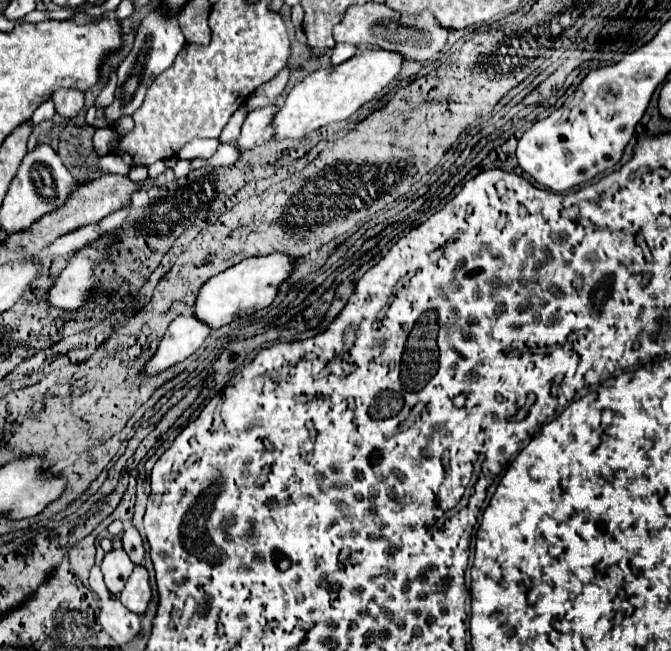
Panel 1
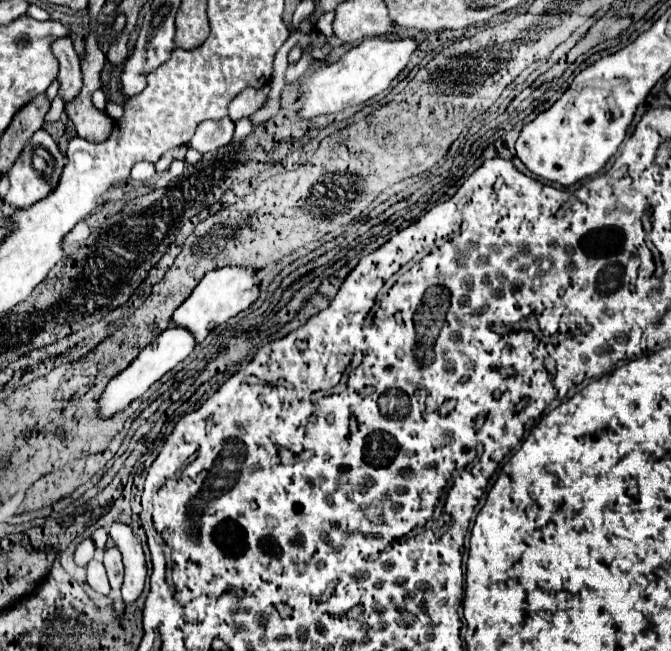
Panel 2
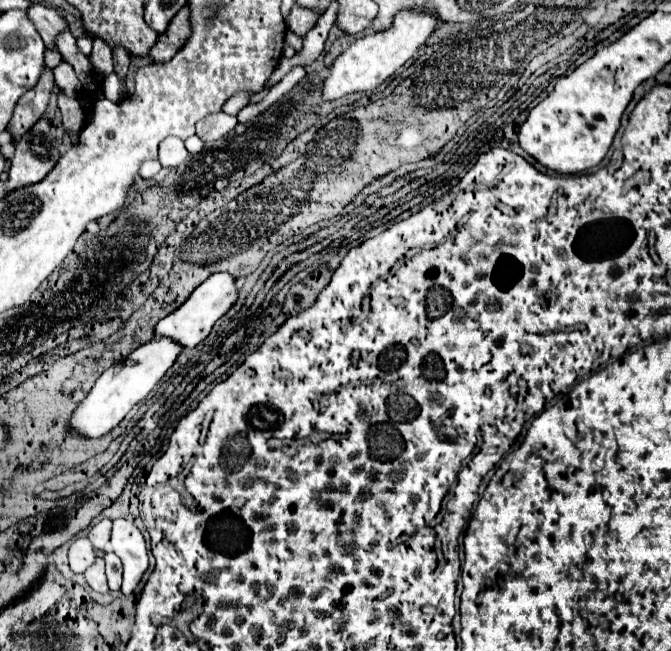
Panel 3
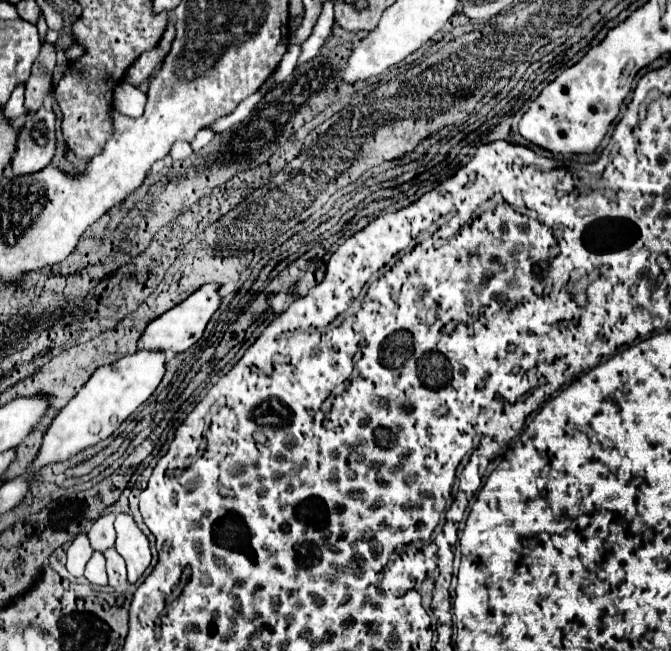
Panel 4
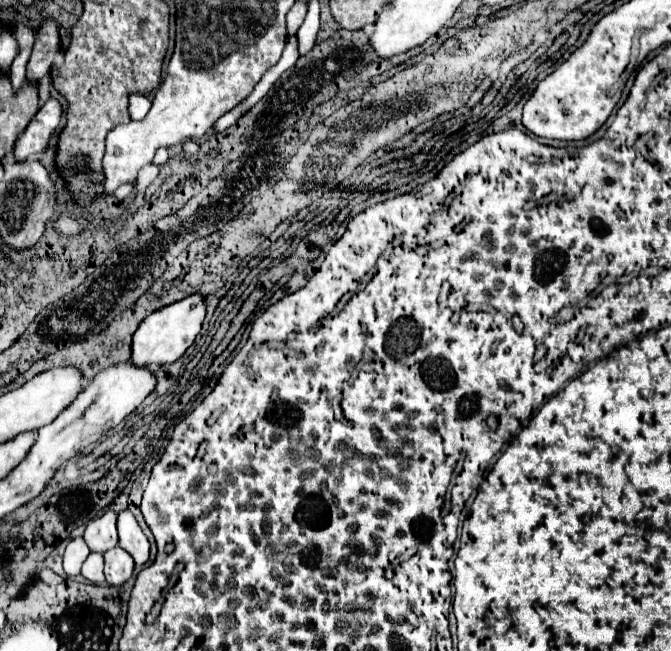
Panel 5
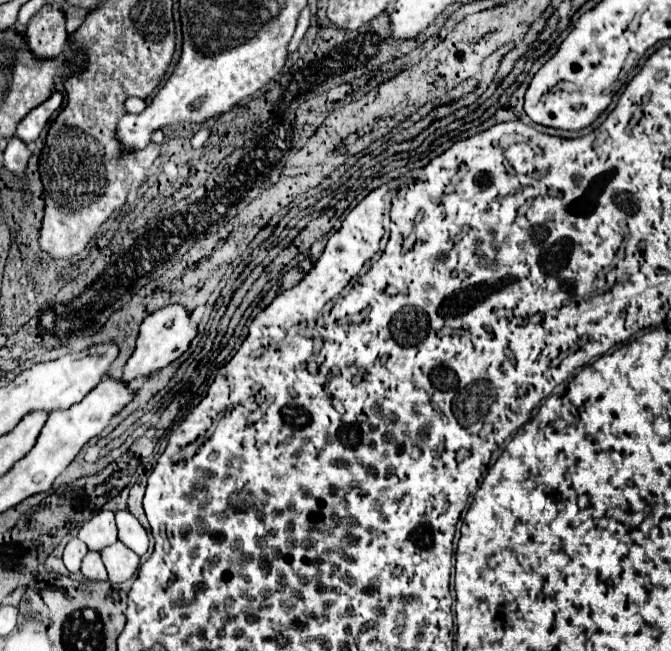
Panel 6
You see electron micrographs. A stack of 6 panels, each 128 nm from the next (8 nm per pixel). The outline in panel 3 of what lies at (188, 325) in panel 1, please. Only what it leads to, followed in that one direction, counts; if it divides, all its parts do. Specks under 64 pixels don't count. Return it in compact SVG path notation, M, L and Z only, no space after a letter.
M156 336L152 342L136 348L126 362L118 362L104 370L100 378L94 382L92 390L88 396L78 404L78 408L72 412L68 420L68 432L76 430L84 438L102 438L106 436L112 428L116 428L124 417L138 402L142 402L150 390L160 382L160 378L166 374L166 370L174 364L178 358L180 348L176 346L174 340Z

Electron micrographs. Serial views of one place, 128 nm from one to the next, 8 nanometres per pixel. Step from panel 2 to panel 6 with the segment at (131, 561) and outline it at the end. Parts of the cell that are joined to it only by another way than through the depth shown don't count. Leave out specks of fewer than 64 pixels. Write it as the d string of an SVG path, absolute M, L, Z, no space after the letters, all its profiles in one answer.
M128 510L116 512L116 526L118 540L134 550L138 556L144 556L148 550L148 532L144 530L144 526Z

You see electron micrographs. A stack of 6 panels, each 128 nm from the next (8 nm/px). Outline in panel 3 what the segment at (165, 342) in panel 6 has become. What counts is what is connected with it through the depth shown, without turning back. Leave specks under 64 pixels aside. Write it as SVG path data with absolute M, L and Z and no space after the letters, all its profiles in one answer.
M220 272L220 274L212 274L206 282L202 282L192 294L190 298L180 306L176 308L172 314L168 314L166 318L162 318L154 332L156 336L166 336L166 338L172 338L176 344L180 344L182 348L194 348L196 344L200 344L212 330L214 322L218 318L222 318L228 308L234 304L238 296L238 288L234 286L234 278L228 274L228 272Z

